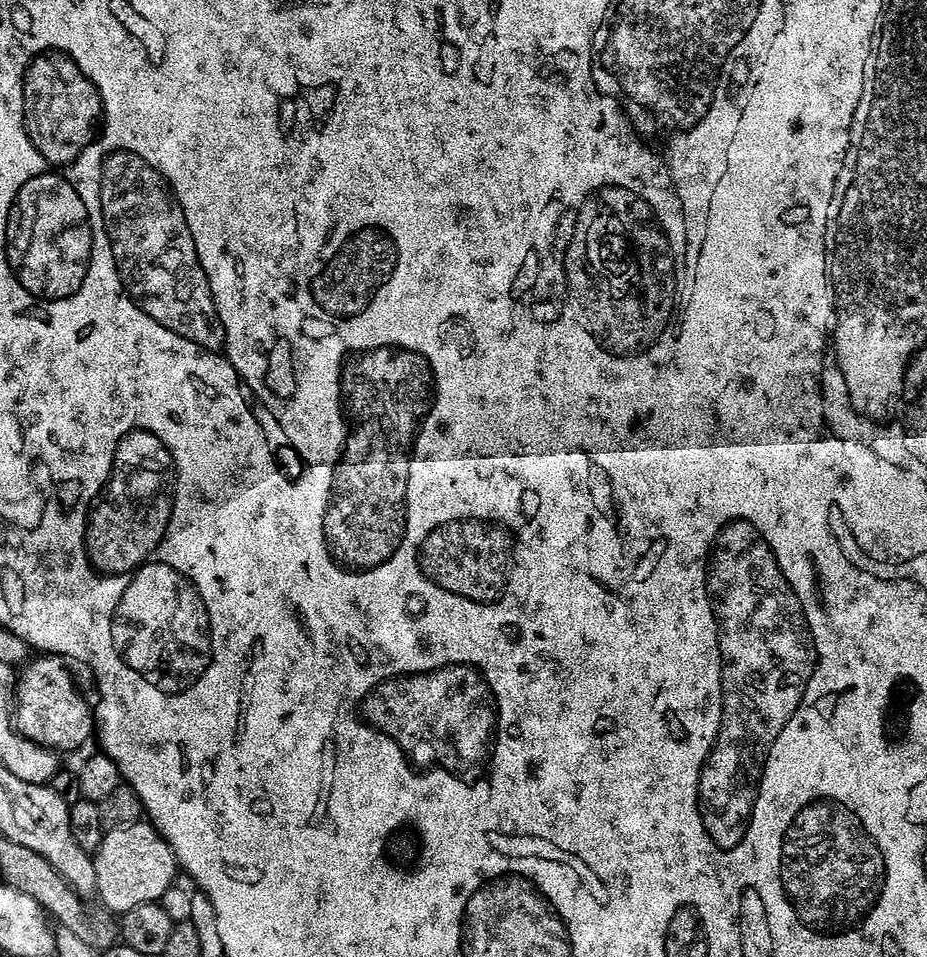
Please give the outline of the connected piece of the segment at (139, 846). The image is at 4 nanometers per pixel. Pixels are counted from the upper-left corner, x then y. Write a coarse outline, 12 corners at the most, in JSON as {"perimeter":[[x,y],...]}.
{"perimeter":[[145,822],[94,852],[112,914],[161,903],[177,883],[172,847]]}

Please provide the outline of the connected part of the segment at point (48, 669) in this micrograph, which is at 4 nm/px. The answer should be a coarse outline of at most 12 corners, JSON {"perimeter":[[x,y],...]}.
{"perimeter":[[44,654],[16,681],[20,735],[57,754],[97,735],[73,669]]}

